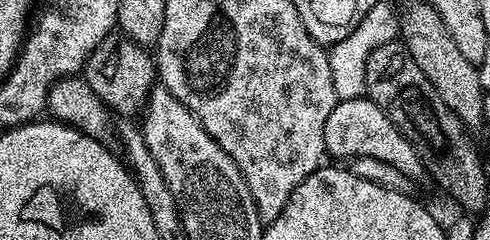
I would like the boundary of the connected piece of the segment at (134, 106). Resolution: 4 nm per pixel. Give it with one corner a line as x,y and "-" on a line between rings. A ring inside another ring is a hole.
113,32
102,40
102,44
98,44
98,48
94,48
94,52
90,52
82,76
111,111
117,115
124,114
120,116
136,116
143,111
154,89
158,71
153,55
145,47
139,46
125,34

